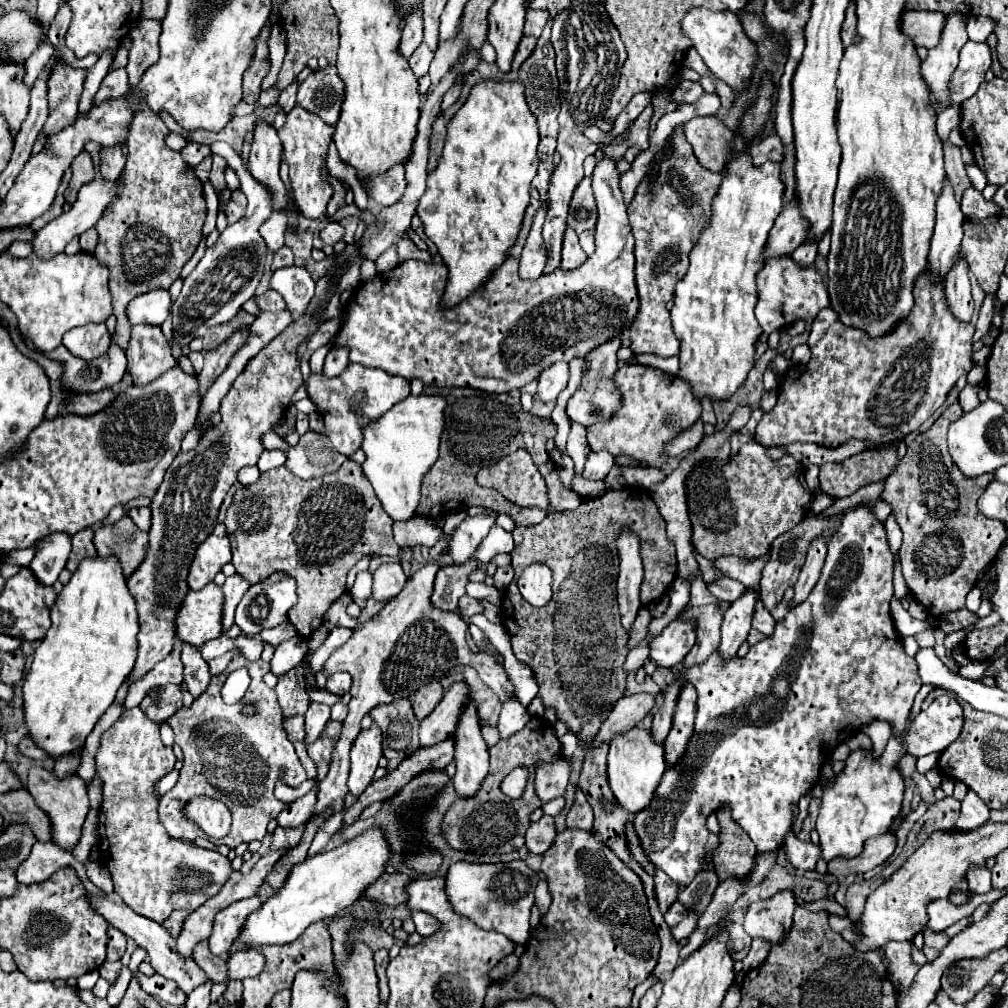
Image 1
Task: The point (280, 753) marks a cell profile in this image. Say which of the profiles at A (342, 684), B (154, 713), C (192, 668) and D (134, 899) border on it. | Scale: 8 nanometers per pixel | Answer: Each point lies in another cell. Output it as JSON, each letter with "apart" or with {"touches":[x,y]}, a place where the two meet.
{"A":"apart","B":{"touches":[172,713]},"C":{"touches":[206,688]},"D":{"touches":[166,829]}}

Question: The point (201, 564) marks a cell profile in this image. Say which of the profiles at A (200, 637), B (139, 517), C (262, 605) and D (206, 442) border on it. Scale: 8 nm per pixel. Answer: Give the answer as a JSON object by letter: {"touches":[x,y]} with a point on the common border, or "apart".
{"A":{"touches":[202,587]},"B":"apart","C":"apart","D":{"touches":[193,556]}}

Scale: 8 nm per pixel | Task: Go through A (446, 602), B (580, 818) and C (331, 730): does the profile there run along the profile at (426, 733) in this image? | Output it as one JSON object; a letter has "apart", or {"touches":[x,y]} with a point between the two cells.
{"A":"apart","B":"apart","C":"apart"}

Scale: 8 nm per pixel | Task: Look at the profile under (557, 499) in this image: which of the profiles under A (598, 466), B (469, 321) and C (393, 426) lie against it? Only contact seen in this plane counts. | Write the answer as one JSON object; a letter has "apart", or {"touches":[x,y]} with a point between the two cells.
{"A":"apart","B":{"touches":[462,387]},"C":{"touches":[438,447]}}

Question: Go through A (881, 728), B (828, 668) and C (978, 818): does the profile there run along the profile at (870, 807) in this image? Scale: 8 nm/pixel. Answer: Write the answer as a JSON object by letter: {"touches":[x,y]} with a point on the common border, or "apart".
{"A":{"touches":[881,752]},"B":{"touches":[901,742]},"C":"apart"}

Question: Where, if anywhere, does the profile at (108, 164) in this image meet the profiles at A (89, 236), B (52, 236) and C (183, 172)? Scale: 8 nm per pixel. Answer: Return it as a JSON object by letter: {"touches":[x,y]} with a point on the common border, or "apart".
{"A":"apart","B":{"touches":[110,180]},"C":{"touches":[124,166]}}

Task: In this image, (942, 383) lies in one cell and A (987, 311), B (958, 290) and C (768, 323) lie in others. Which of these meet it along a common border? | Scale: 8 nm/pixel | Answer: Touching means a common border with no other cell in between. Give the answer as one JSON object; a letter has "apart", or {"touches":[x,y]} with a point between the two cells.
{"A":{"touches":[973,333]},"B":{"touches":[950,309]},"C":{"touches":[819,312]}}

